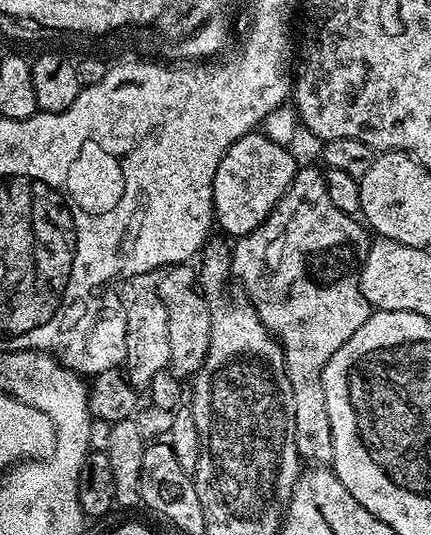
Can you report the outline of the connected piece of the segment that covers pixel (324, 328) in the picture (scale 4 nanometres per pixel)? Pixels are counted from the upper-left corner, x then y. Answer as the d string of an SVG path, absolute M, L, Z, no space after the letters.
M300 168L275 210L249 236L238 238L231 249L231 277L243 284L251 300L248 301L250 308L255 310L271 336L283 346L297 451L304 462L319 467L330 466L333 462L333 435L325 411L322 382L325 363L333 359L340 347L349 343L357 327L361 327L361 323L365 323L365 319L373 312L359 286L358 272L361 254L368 241L368 230L355 217L345 215L345 211L337 211L337 207L333 207L323 173L320 170Z

